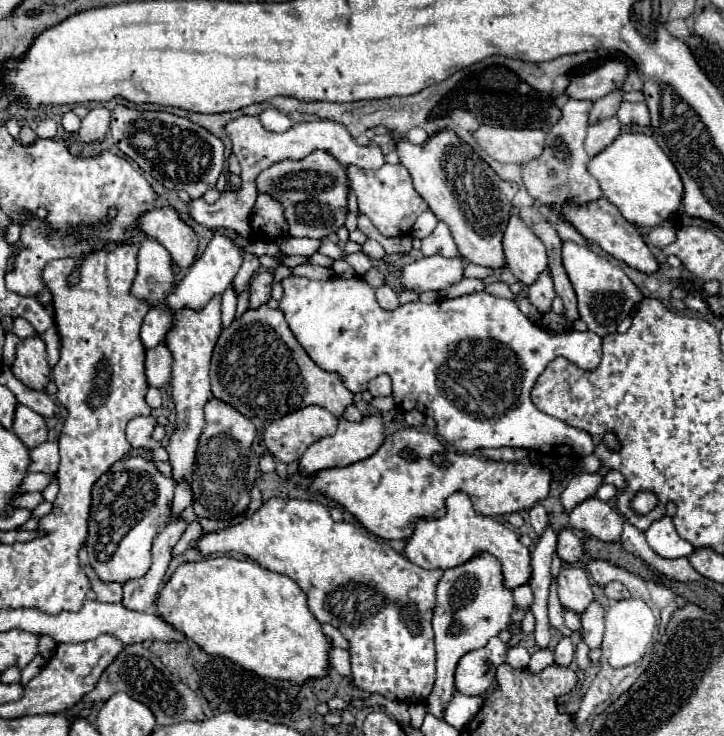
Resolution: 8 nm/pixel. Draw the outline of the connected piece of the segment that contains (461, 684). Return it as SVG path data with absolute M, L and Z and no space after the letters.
M492 638L484 648L464 654L454 672L456 690L466 696L484 694L496 678L496 668L506 662L506 652L508 646L500 638Z

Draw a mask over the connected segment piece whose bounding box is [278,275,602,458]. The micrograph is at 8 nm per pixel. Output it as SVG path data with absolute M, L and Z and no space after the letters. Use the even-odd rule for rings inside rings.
M290 276L281 281L284 296L278 302L300 346L308 356L326 372L334 372L342 378L344 386L356 394L364 392L368 382L382 372L392 378L392 398L398 410L420 410L424 416L436 420L438 434L458 448L460 452L474 452L478 448L526 448L542 450L544 454L584 458L594 452L594 444L588 432L568 426L554 416L540 412L532 400L530 390L544 368L558 356L564 356L582 370L594 370L602 358L602 338L590 330L568 330L562 334L550 334L544 328L530 322L514 300L496 298L488 292L476 292L452 300L436 300L432 304L408 302L396 310L382 310L376 302L374 288L362 278L332 278L332 280L306 280ZM494 342L500 346L462 346Z

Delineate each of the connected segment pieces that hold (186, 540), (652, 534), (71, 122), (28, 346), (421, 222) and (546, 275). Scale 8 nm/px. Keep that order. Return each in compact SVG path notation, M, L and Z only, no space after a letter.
M192 522L192 524L188 524L188 528L184 530L184 534L180 536L180 540L178 540L178 544L174 546L174 556L178 556L178 554L182 554L186 548L190 548L198 538L200 538L200 524L198 522Z
M668 506L666 508L666 514L652 522L650 528L644 532L646 534L646 542L650 544L650 548L660 554L662 558L680 558L680 556L690 556L694 546L680 538L676 528L674 528L674 522L672 522L672 514L674 514L674 506Z
M66 112L64 118L62 118L62 126L68 134L74 134L74 132L80 130L80 118L74 112Z
M40 336L18 342L12 374L22 380L26 388L46 392L46 386L50 382L50 366L46 360L46 346Z
M426 210L426 212L422 212L418 216L418 220L416 220L414 228L412 228L412 236L414 238L426 238L428 234L432 234L432 230L436 228L436 224L438 224L438 220L436 220L434 212Z
M544 270L540 272L540 276L536 278L534 284L528 286L528 298L532 300L532 304L542 312L550 312L550 306L552 306L552 300L554 300L556 292L554 292L554 284L552 284L552 276L550 276L550 270Z

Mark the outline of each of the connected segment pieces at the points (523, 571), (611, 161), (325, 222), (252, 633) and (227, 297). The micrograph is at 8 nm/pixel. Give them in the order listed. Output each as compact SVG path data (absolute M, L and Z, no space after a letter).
M454 492L446 500L446 514L442 518L428 518L428 520L422 518L416 522L412 536L406 540L404 556L422 568L446 570L452 566L460 566L460 562L468 562L468 558L474 558L484 550L488 550L492 556L500 560L504 572L504 584L508 588L516 588L528 582L532 574L528 548L520 544L518 536L508 526L500 524L490 516L478 514L464 492Z
M624 132L606 150L594 156L588 172L598 180L604 196L634 226L654 228L678 212L684 196L682 178L658 142L648 134Z
M314 150L302 160L276 162L260 174L256 184L258 192L268 192L284 202L292 236L326 238L328 234L338 232L346 222L350 186L346 166L324 150Z
M218 556L218 558L204 558L200 562L184 562L184 564L180 564L176 568L176 572L168 578L168 582L164 584L164 588L160 590L160 594L156 598L156 606L158 606L158 614L160 614L160 618L164 622L168 622L174 630L182 630L186 634L186 638L192 640L192 642L196 642L204 652L214 654L214 656L224 656L224 658L232 660L234 664L238 664L238 666L242 666L246 670L252 670L252 672L256 672L260 676L282 678L282 680L290 680L290 682L302 684L308 678L320 678L320 676L328 674L328 650L330 650L332 644L326 640L320 622L308 610L308 602L304 598L304 592L288 576L264 570L254 560L236 560L236 558L228 558L228 556Z
M230 286L222 294L222 326L228 326L236 314L236 290Z

